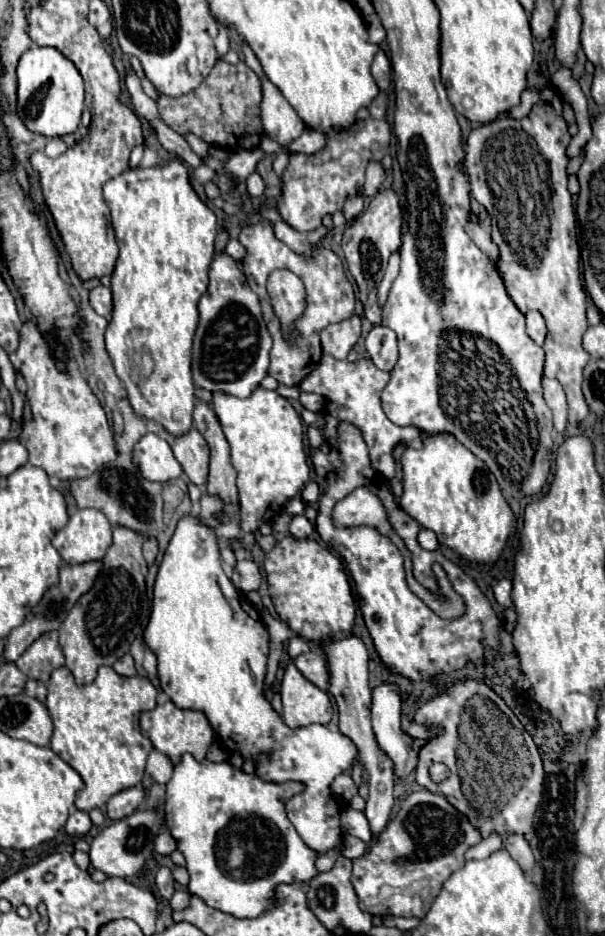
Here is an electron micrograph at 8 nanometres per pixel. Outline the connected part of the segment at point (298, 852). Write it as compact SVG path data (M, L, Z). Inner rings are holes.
M189 753L183 755L181 763L175 767L173 777L167 783L167 803L165 819L169 833L177 841L177 849L187 861L187 871L191 875L189 893L201 897L209 907L229 913L233 917L259 917L273 903L273 891L279 883L311 881L317 875L315 859L317 853L309 849L295 827L287 819L285 805L281 797L291 797L291 785L267 783L255 775L247 775L229 763L195 761Z

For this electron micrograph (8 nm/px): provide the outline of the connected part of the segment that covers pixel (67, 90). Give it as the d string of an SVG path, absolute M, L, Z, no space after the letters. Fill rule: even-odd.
M33 45L19 59L17 79L19 115L29 131L47 137L61 137L73 133L79 127L81 113L85 109L85 83L77 67L59 49Z

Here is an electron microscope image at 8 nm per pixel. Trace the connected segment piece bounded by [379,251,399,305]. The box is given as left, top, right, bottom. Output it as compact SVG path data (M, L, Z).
M395 251L395 253L389 257L389 265L387 265L387 269L385 269L385 277L383 277L381 285L379 285L379 305L385 303L387 293L389 293L389 289L391 289L391 283L393 283L395 277L397 277L397 273L399 273L399 251Z

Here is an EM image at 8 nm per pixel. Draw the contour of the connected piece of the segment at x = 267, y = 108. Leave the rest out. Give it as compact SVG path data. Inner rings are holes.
M245 43L241 47L243 47L247 67L257 73L257 77L261 79L261 85L263 85L263 101L261 101L263 129L265 129L267 137L271 137L273 141L279 141L281 145L289 145L293 139L297 139L303 133L305 123L299 119L299 115L289 105L289 101L281 95L281 91L265 77L261 63L257 61L251 47Z

